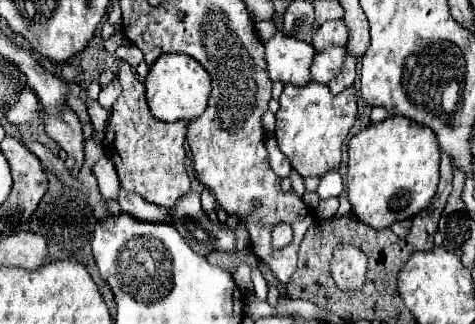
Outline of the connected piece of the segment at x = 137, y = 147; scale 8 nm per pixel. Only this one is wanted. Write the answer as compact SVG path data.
M119 61L117 65L117 79L123 87L123 93L111 109L103 149L113 159L121 187L125 191L139 193L149 203L173 207L181 195L189 193L189 175L185 171L187 123L157 121L147 107L143 83L131 73L131 67L125 61Z

